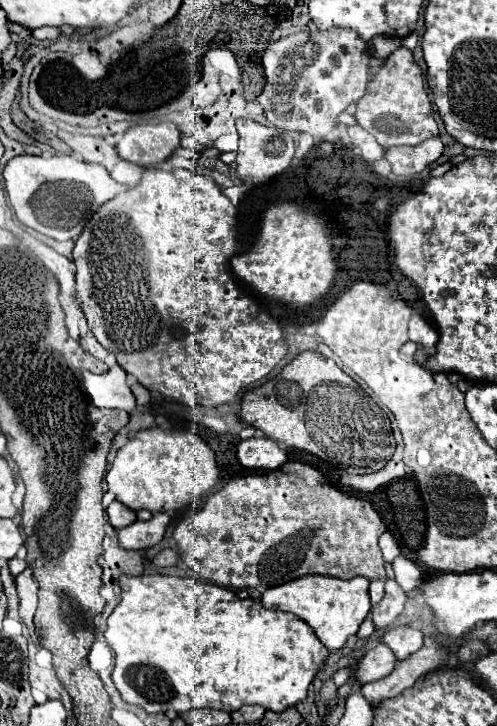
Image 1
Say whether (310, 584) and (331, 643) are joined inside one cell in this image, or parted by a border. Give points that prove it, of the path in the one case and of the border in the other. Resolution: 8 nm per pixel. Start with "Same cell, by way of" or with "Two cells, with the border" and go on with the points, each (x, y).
Same cell, by way of (307, 602), (335, 628)

